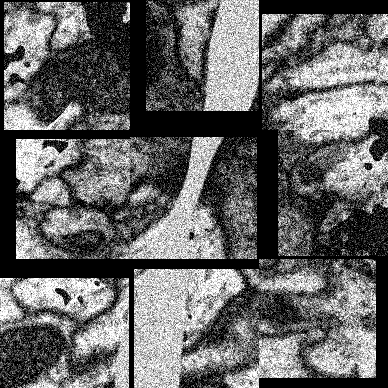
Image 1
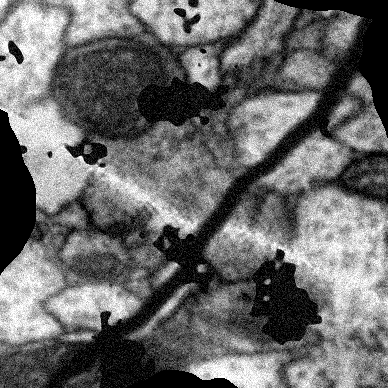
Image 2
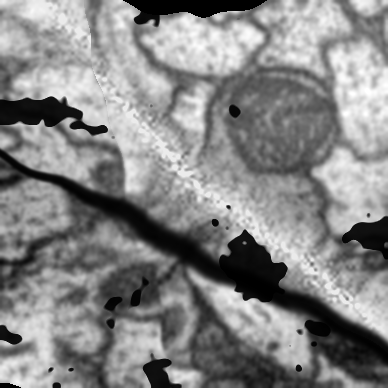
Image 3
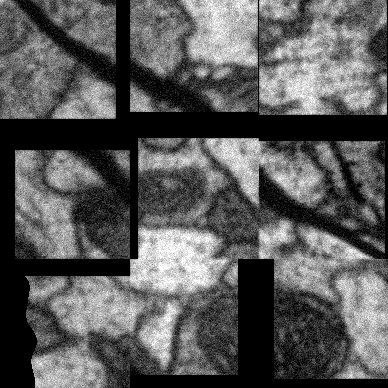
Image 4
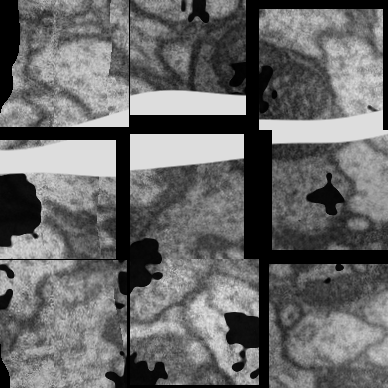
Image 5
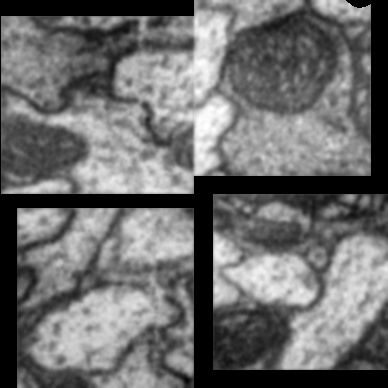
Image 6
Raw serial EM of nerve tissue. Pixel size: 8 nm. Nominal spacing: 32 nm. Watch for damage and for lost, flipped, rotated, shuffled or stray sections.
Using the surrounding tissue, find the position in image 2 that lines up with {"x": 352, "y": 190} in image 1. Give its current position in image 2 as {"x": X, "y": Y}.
{"x": 283, "y": 182}

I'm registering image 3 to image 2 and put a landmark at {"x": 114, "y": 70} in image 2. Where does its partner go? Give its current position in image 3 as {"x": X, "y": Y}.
{"x": 280, "y": 102}

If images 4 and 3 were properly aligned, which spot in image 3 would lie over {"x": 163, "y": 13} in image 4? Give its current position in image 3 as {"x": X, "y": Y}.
{"x": 305, "y": 190}

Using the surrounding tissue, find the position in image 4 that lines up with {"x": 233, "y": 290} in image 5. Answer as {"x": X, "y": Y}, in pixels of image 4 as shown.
{"x": 108, "y": 94}

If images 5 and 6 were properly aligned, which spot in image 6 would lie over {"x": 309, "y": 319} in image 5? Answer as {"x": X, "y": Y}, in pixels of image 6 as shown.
{"x": 299, "y": 259}

